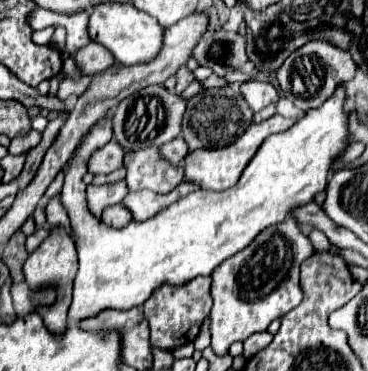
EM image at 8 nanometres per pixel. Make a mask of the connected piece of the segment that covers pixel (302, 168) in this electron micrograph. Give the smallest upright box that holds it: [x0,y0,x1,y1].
[62,86,348,322]

